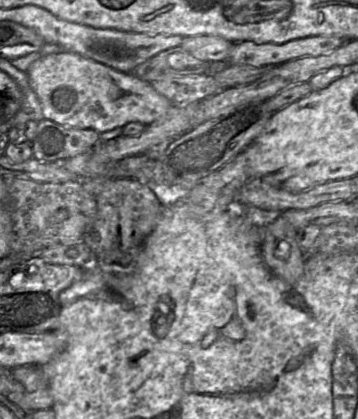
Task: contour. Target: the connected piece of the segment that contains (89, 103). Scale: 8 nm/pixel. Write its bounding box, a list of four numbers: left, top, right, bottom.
[26,51,173,134]

